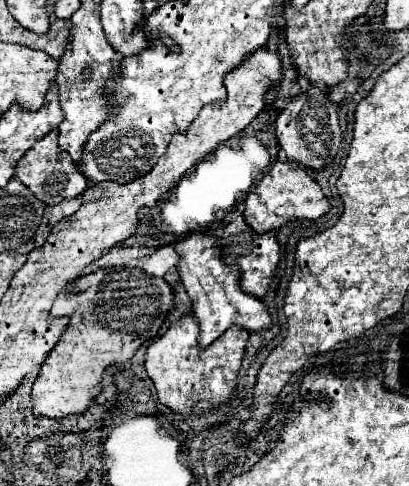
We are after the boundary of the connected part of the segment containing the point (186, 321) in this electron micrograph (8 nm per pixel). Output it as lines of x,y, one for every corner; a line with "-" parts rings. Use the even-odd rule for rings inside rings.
194,312
184,314
146,350
146,372
152,378
158,398
164,406
180,414
202,414
204,410
218,408
220,402
228,402
236,388
236,372
244,356
246,340
250,332
232,324
218,340
208,348
198,346
198,320

